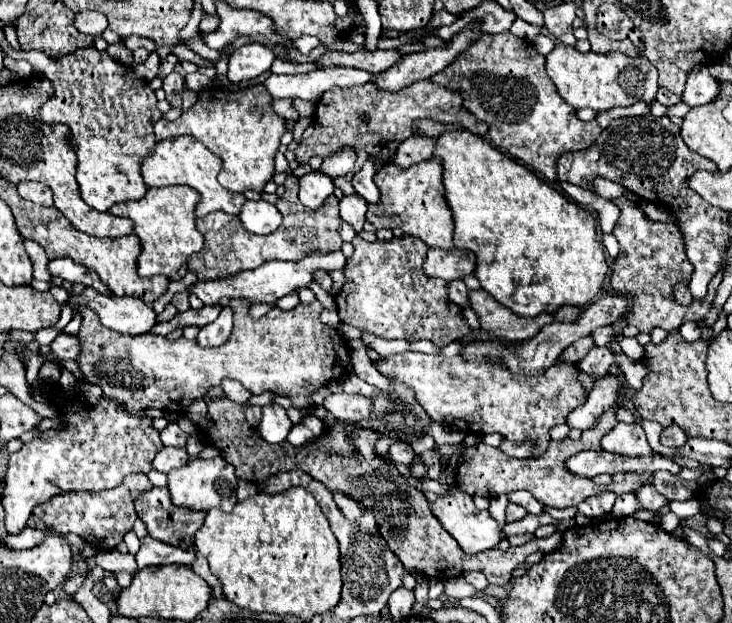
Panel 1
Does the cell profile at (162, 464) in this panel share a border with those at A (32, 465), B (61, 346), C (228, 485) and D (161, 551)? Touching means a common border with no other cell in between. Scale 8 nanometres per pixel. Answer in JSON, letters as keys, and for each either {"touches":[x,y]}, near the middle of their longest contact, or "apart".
{"A":{"touches":[154,457]},"B":"apart","C":{"touches":[178,468]},"D":"apart"}

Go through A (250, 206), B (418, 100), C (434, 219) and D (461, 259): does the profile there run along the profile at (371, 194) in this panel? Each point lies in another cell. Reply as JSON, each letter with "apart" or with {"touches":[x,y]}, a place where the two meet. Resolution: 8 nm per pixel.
{"A":"apart","B":{"touches":[366,160]},"C":{"touches":[377,188]},"D":"apart"}

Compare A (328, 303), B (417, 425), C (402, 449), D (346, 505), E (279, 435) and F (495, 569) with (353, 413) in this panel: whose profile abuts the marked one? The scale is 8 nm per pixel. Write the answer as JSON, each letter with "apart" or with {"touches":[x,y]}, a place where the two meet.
{"A":"apart","B":{"touches":[369,413]},"C":"apart","D":"apart","E":"apart","F":{"touches":[345,422]}}

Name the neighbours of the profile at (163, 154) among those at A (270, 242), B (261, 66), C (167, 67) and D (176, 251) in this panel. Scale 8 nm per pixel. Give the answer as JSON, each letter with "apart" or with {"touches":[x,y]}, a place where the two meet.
{"A":{"touches":[220,211]},"B":"apart","C":"apart","D":{"touches":[184,185]}}

